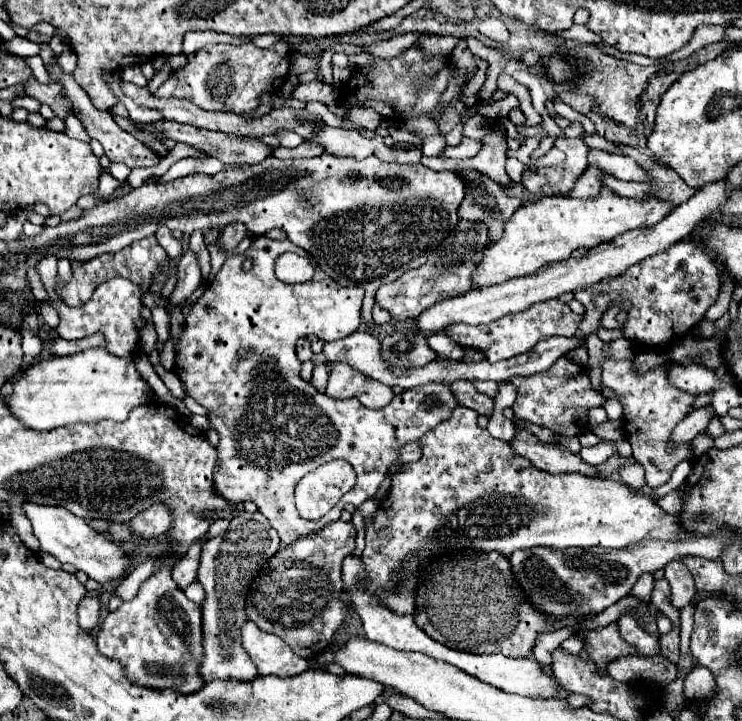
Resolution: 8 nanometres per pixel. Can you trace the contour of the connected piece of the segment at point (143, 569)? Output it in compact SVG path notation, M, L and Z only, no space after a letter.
M148 559L148 561L144 561L144 563L140 563L126 579L122 579L122 581L118 583L116 595L118 595L122 601L132 601L132 599L136 597L136 593L138 593L138 587L146 581L146 577L152 575L154 563L156 563L156 559Z

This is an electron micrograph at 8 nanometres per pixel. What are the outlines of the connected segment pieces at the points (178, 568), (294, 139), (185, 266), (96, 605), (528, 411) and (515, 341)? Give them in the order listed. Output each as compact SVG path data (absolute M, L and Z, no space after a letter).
M202 539L192 543L192 547L188 549L188 553L174 565L172 575L176 585L184 591L190 583L196 581L196 569L200 565L200 547L202 547Z
M280 131L280 133L276 133L276 137L280 137L280 141L282 141L284 147L298 147L304 141L300 135L296 135L292 131L284 131L284 133Z
M186 249L178 261L178 285L170 295L168 309L174 309L176 305L184 303L192 295L192 291L200 285L200 281L202 279L200 279L200 267L198 267L196 255L190 249Z
M86 595L84 599L80 599L80 607L78 607L78 621L82 629L94 629L98 625L100 619L100 599L94 595Z
M566 355L560 357L548 371L534 373L532 377L510 377L508 383L516 387L516 403L514 413L518 419L546 427L558 435L574 437L586 429L588 423L588 409L602 407L604 397L592 387L588 371L568 359Z
M548 299L544 303L536 303L536 305L528 307L522 313L506 315L494 323L486 323L486 325L456 323L456 325L450 325L448 329L444 329L444 333L462 347L480 349L490 363L496 363L502 359L510 359L510 357L528 353L542 339L548 339L554 335L572 337L580 325L580 319L582 317L576 315L574 311L570 311L570 307L566 303L562 303L560 299Z

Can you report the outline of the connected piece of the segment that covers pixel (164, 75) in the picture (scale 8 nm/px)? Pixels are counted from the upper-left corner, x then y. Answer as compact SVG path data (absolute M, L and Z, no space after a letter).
M164 53L162 56L164 57L164 64L162 69L148 82L148 89L151 93L155 92L171 75L173 72L173 68L170 63L166 59L168 54Z

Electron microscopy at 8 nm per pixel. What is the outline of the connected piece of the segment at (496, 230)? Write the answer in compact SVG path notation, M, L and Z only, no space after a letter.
M460 169L456 173L466 183L466 197L458 207L458 217L484 223L490 229L490 241L496 241L502 235L502 221L508 221L522 207L522 201L508 197L498 183L476 169Z

